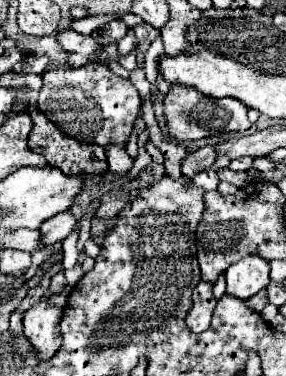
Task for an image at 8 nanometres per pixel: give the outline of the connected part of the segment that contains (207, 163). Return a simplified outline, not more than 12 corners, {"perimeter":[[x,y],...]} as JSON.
{"perimeter":[[213,145],[189,153],[181,165],[185,177],[209,169],[217,159]]}

